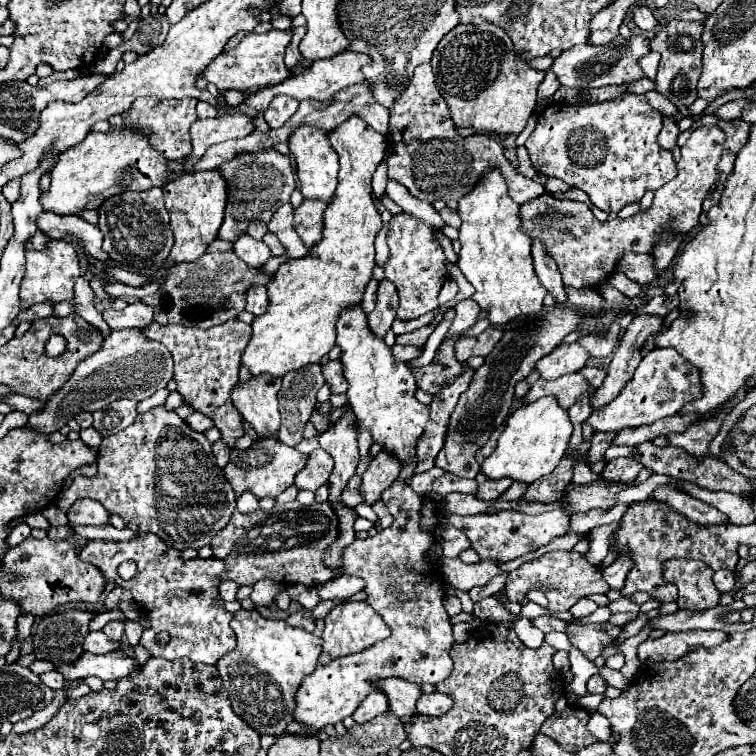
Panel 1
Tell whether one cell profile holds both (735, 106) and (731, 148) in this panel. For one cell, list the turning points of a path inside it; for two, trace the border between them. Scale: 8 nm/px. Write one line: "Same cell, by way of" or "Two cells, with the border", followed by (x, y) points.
Two cells, with the border (715, 114), (717, 115), (717, 117), (719, 117), (719, 119), (721, 119), (721, 121), (724, 122), (736, 121), (740, 118)

